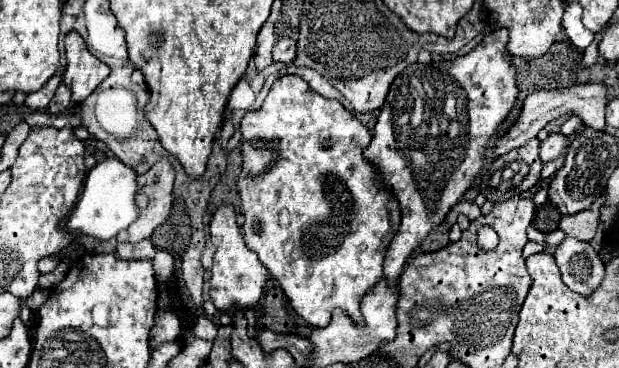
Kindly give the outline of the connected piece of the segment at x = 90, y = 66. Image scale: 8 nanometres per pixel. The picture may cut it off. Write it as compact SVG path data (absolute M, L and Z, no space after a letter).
M72 31L66 35L66 71L62 81L72 89L72 99L82 103L106 77L110 67L98 61L88 49L84 39Z

